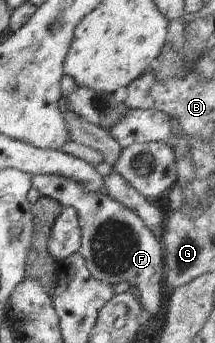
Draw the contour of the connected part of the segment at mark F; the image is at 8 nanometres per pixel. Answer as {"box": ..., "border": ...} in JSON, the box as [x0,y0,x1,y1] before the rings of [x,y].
{"box":[32,174,165,318],"border":[[[35,174],[32,175],[32,186],[40,191],[41,196],[75,209],[81,230],[81,245],[77,253],[85,260],[90,274],[97,281],[112,286],[129,283],[132,291],[138,289],[144,316],[151,315],[152,318],[161,307],[159,289],[165,276],[165,255],[161,241],[143,221],[123,204],[111,199],[105,191],[88,193],[82,184],[63,176]]]}

